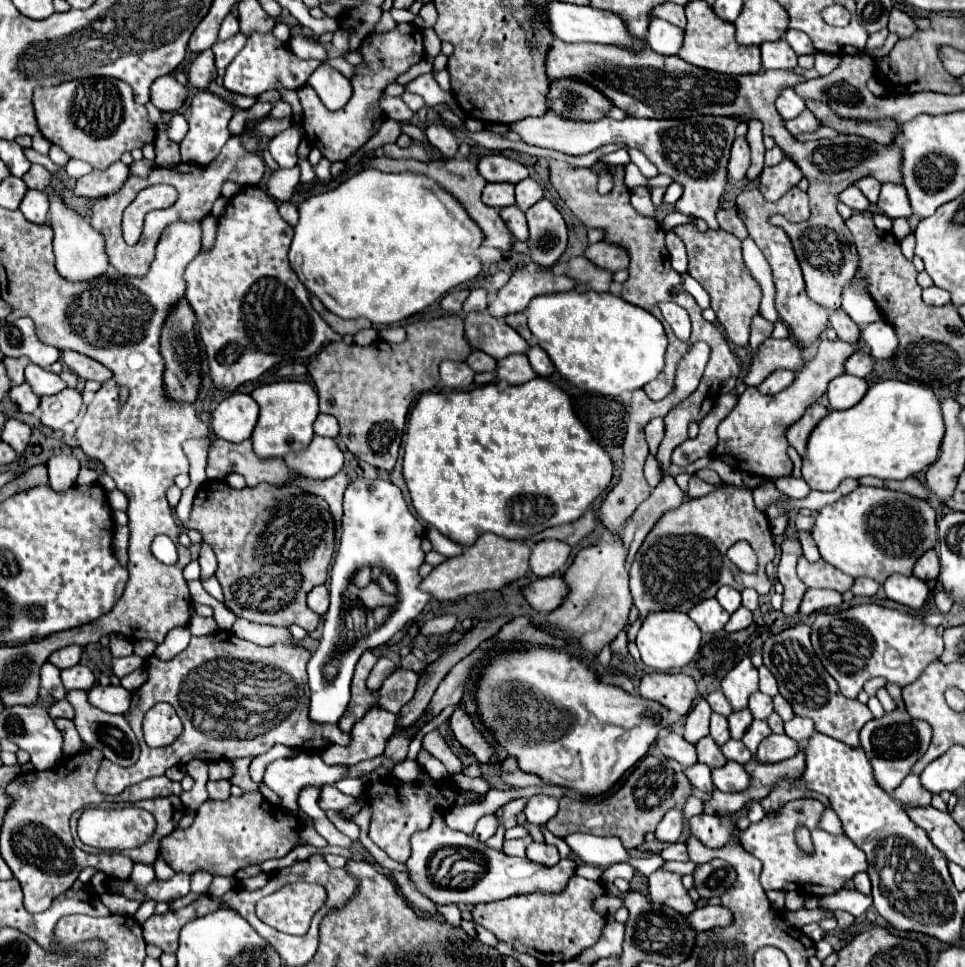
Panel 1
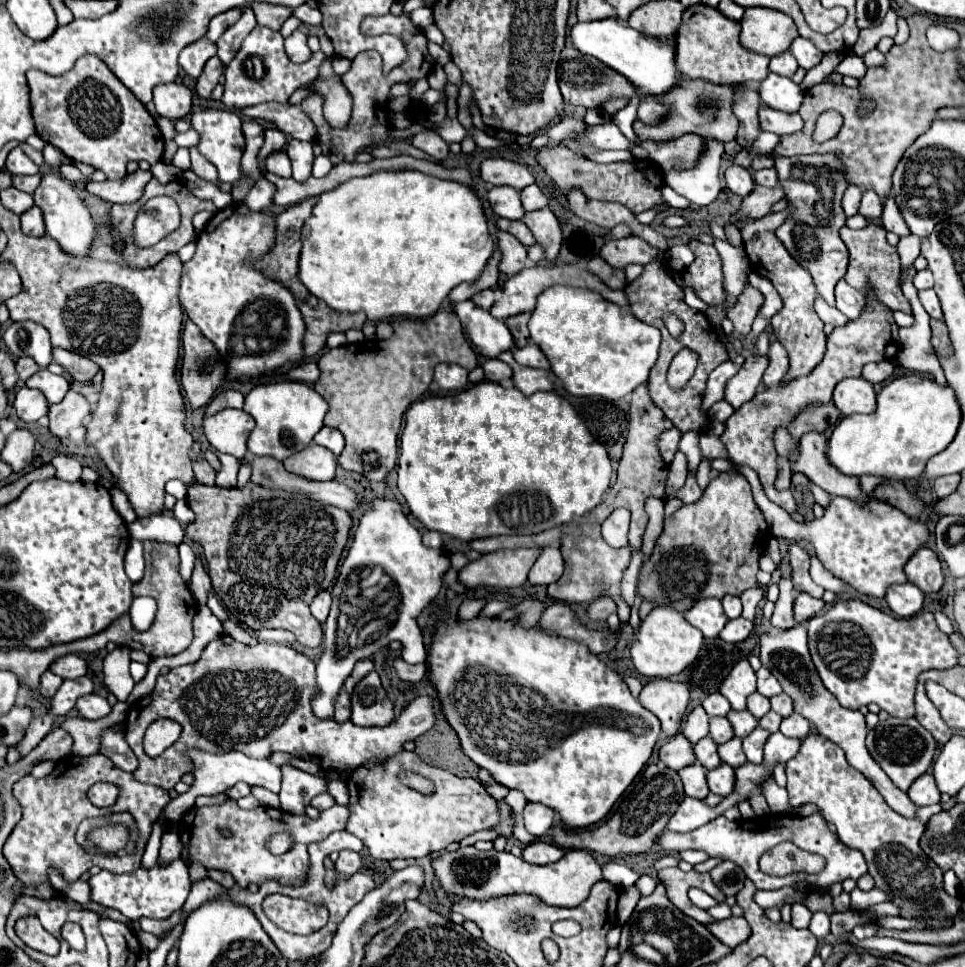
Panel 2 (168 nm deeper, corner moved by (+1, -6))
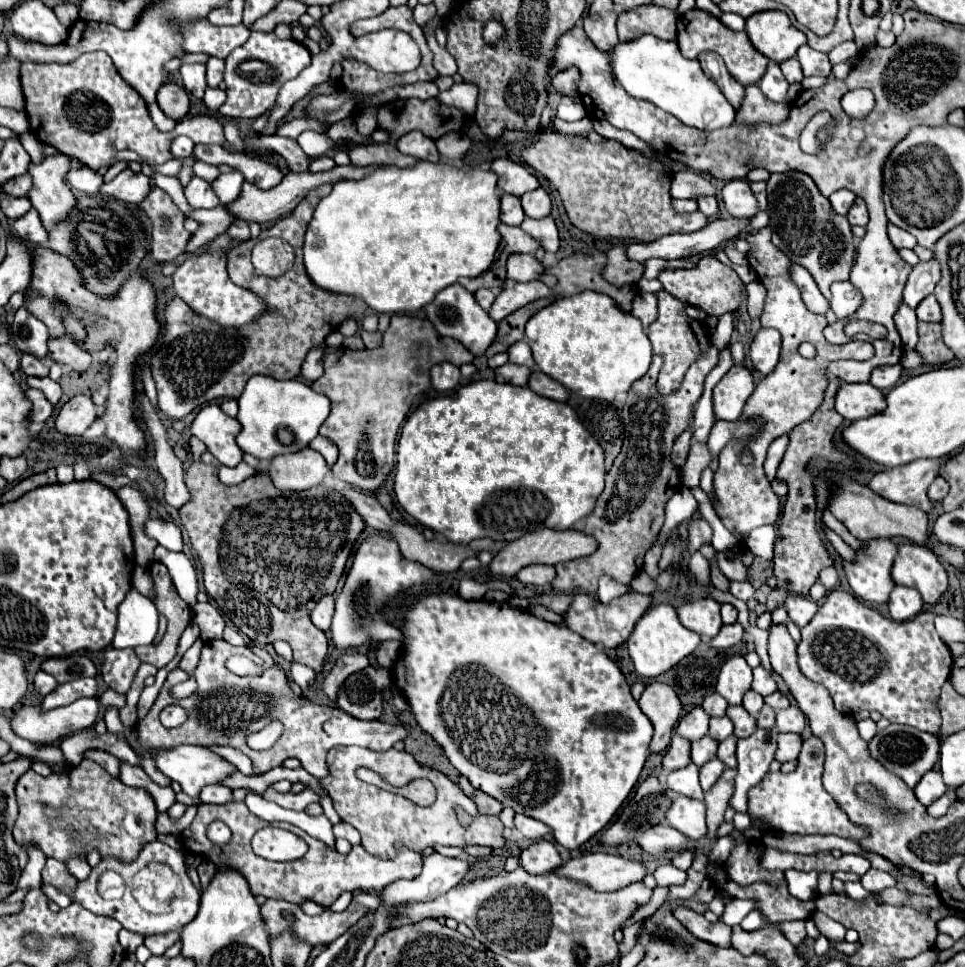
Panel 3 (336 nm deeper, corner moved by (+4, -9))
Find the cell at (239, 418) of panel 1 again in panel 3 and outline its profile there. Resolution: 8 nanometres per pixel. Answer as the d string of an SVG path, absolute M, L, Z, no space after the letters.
M207 405L191 423L191 433L207 445L207 451L227 467L235 467L243 459L243 451L235 443L241 425L221 411L219 405Z

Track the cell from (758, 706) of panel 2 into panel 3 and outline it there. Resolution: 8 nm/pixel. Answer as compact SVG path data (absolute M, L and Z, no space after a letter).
M749 689L749 691L745 693L745 697L743 697L743 707L745 707L753 717L757 717L757 715L759 715L759 709L763 707L763 697L761 697L759 693L755 693L753 689Z

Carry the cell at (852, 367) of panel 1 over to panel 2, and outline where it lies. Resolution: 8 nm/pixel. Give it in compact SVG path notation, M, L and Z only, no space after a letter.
M884 360L878 364L866 364L862 368L862 378L872 384L878 384L878 382L884 382L892 372L894 372L894 364L890 360Z

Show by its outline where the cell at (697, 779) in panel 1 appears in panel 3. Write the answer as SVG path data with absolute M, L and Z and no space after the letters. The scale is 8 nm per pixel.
M689 763L683 769L671 771L667 775L667 787L673 789L679 795L693 797L693 799L703 799L703 789L699 785L699 767Z

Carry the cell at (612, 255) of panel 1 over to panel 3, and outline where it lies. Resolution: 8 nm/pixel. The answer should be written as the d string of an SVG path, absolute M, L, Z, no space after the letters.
M713 219L707 227L695 233L671 233L663 235L651 243L631 243L627 253L633 261L645 263L647 259L679 259L689 255L703 255L715 251L721 243L729 241L741 229L747 227L749 221L731 219Z

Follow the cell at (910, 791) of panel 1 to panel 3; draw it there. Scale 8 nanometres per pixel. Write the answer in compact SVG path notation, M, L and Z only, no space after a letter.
M929 771L923 775L923 779L915 787L915 795L923 805L931 805L947 791L947 785L943 783L943 777L939 771Z

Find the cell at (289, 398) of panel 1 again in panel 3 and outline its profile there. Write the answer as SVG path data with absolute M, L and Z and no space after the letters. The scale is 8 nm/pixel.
M253 375L241 397L237 421L241 423L241 433L237 435L237 445L255 455L257 459L269 461L275 455L295 453L317 437L319 427L329 415L329 399L315 393L309 385L299 379L275 379L269 375Z

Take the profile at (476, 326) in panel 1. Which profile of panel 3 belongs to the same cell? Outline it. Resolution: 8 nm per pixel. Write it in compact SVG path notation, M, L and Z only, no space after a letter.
M459 283L449 285L447 289L443 289L423 311L425 311L425 317L433 323L435 331L439 335L461 341L475 357L481 357L487 351L487 347L493 343L495 335L497 335L497 323L487 315L487 311L483 311L479 307L473 293L469 293Z

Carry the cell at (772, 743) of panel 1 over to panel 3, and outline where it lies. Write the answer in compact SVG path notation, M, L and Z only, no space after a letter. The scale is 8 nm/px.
M779 733L779 749L777 749L775 759L779 763L797 759L799 751L801 751L801 745L803 745L801 735L797 735L797 733Z

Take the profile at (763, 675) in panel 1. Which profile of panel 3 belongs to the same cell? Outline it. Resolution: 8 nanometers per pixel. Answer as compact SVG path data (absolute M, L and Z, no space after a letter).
M761 665L757 669L753 669L753 691L757 691L759 695L771 695L777 691L777 681L773 679L773 675L769 671L765 671Z

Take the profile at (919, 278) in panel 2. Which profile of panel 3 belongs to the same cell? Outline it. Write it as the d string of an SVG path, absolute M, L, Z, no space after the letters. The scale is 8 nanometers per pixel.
M937 259L919 261L907 279L903 303L909 305L911 309L915 309L927 295L933 293L939 279L941 279L941 267L939 267Z

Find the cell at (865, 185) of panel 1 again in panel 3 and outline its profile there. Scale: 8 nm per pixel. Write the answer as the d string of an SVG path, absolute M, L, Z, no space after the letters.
M855 199L855 203L851 205L849 213L847 213L847 221L851 225L861 225L865 227L867 225L867 205L863 205L863 199Z

